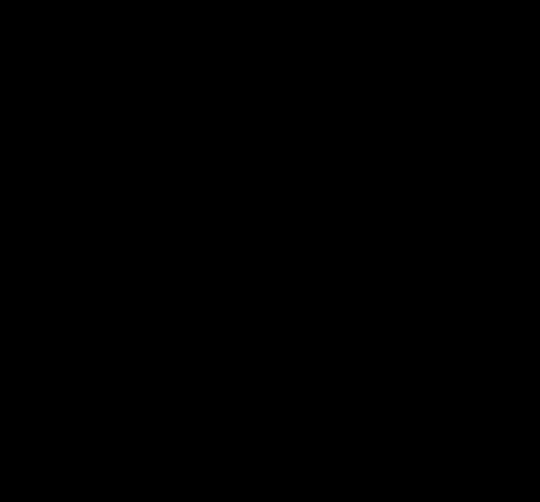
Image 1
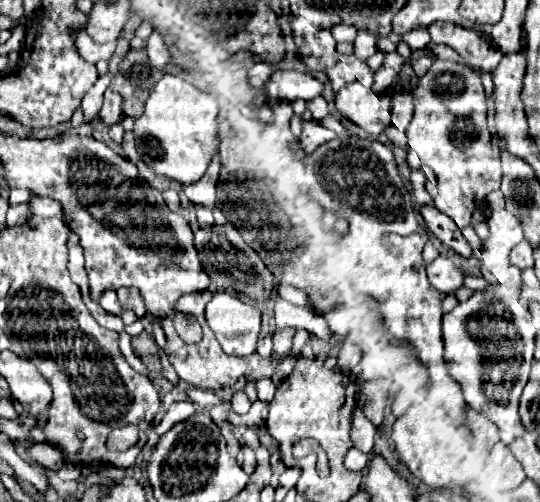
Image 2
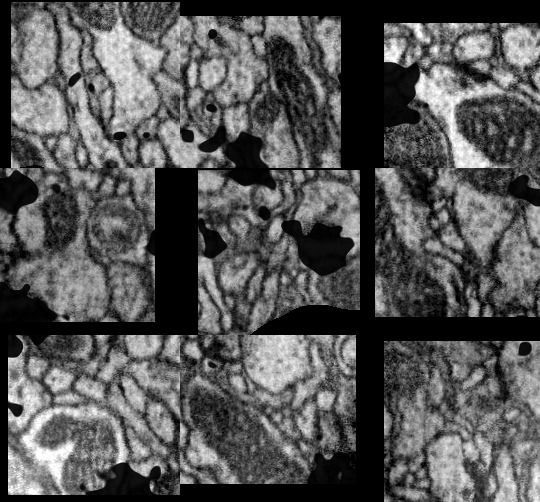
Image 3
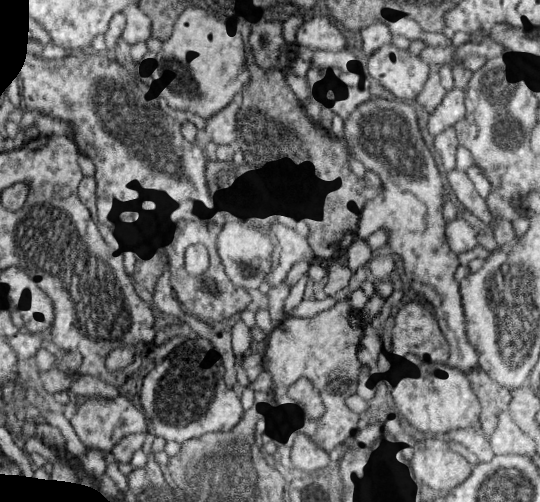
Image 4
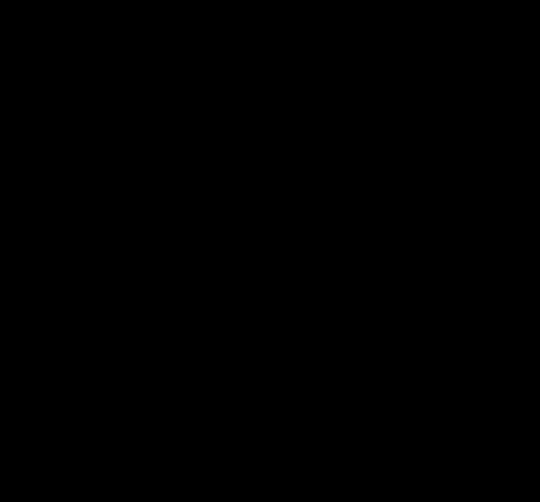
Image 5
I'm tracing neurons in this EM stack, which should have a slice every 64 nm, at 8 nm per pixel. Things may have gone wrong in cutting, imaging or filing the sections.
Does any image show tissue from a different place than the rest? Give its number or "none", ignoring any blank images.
none

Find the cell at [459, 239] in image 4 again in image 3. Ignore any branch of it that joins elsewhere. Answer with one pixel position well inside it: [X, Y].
[58, 380]

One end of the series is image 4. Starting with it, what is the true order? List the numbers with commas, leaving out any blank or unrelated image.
4, 2, 3

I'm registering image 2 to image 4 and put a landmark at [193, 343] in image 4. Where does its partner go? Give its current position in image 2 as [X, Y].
[194, 415]

